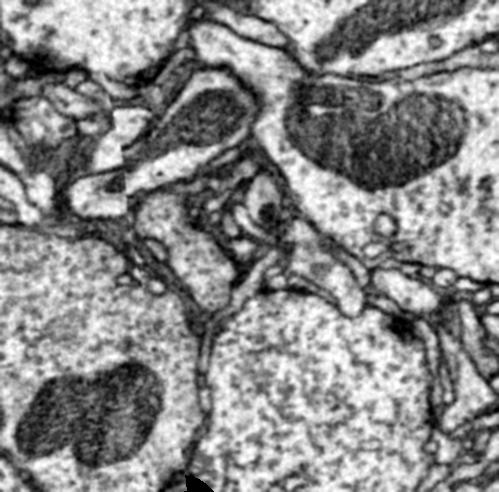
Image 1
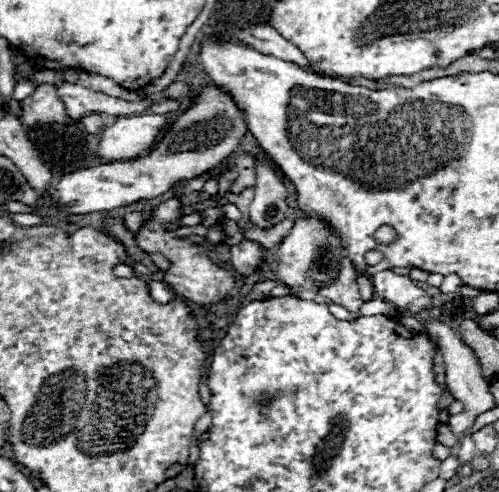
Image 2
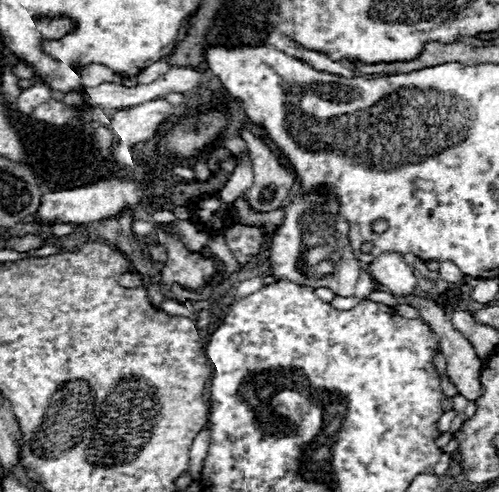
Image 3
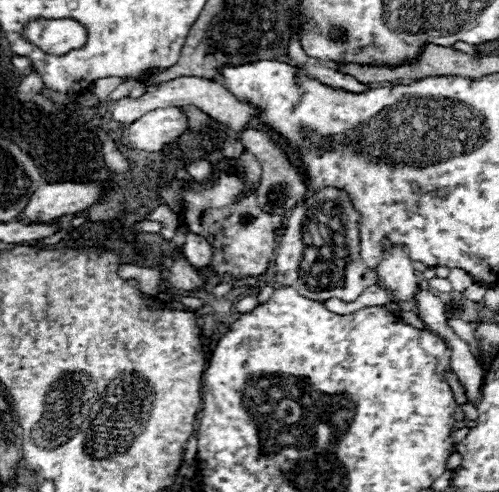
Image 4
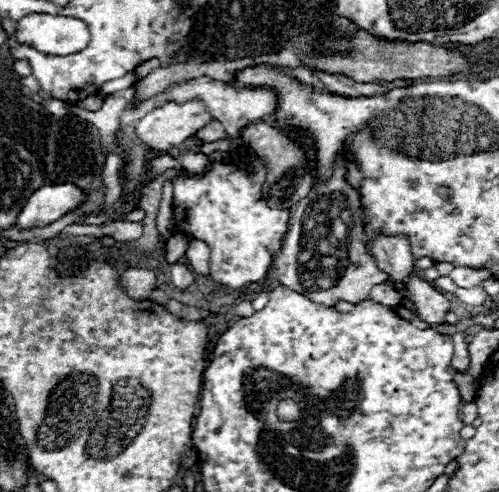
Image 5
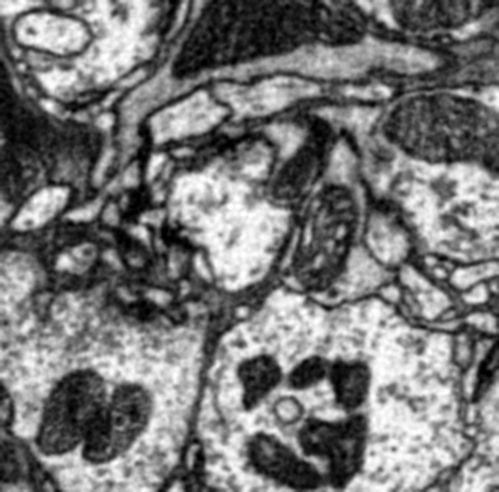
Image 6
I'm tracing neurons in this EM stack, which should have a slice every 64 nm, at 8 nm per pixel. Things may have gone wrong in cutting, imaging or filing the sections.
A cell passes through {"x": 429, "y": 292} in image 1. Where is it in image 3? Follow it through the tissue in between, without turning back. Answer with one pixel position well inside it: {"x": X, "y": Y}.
{"x": 391, "y": 271}

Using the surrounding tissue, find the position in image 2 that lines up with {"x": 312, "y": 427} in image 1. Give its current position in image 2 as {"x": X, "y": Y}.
{"x": 314, "y": 435}

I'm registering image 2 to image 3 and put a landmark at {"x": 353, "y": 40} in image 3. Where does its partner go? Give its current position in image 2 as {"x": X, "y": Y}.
{"x": 358, "y": 50}

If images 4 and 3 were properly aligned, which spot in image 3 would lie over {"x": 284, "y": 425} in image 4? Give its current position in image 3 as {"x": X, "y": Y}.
{"x": 279, "y": 415}

